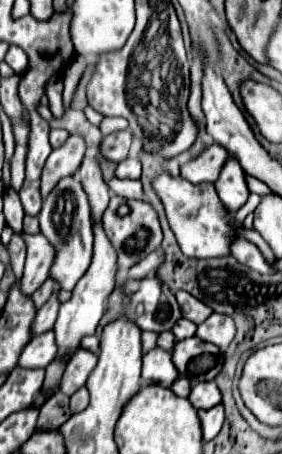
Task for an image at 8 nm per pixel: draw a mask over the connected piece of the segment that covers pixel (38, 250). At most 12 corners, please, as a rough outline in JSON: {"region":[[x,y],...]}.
{"region":[[18,233],[26,247],[22,291],[48,277],[56,247],[42,235]]}

